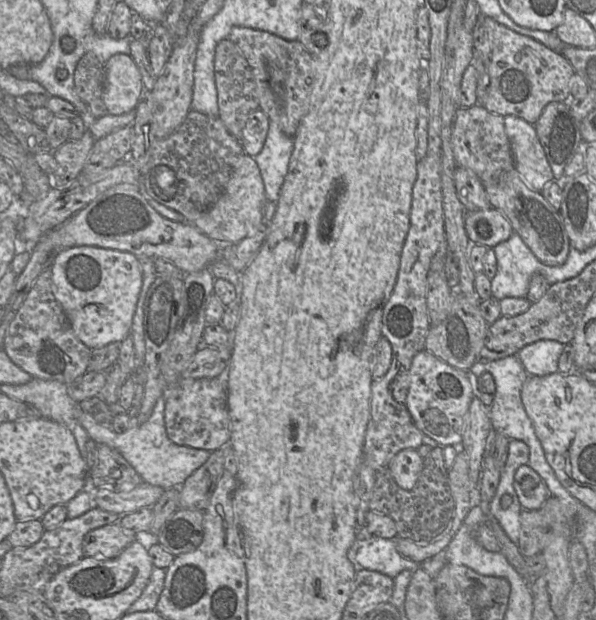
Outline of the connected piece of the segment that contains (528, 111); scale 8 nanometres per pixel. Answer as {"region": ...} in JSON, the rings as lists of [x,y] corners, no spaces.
{"region":[[[478,16],[477,22],[487,30],[491,42],[490,84],[483,99],[483,106],[489,112],[503,117],[516,116],[534,125],[547,104],[568,101],[575,71],[560,52],[518,34],[490,17]]]}

